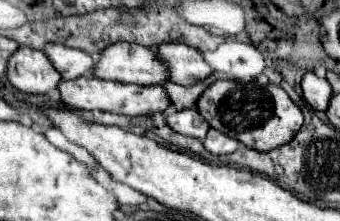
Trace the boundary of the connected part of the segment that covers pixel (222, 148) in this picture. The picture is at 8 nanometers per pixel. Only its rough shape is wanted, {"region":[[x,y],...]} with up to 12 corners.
{"region":[[210,128],[204,148],[210,154],[230,154],[238,148],[234,138]]}

